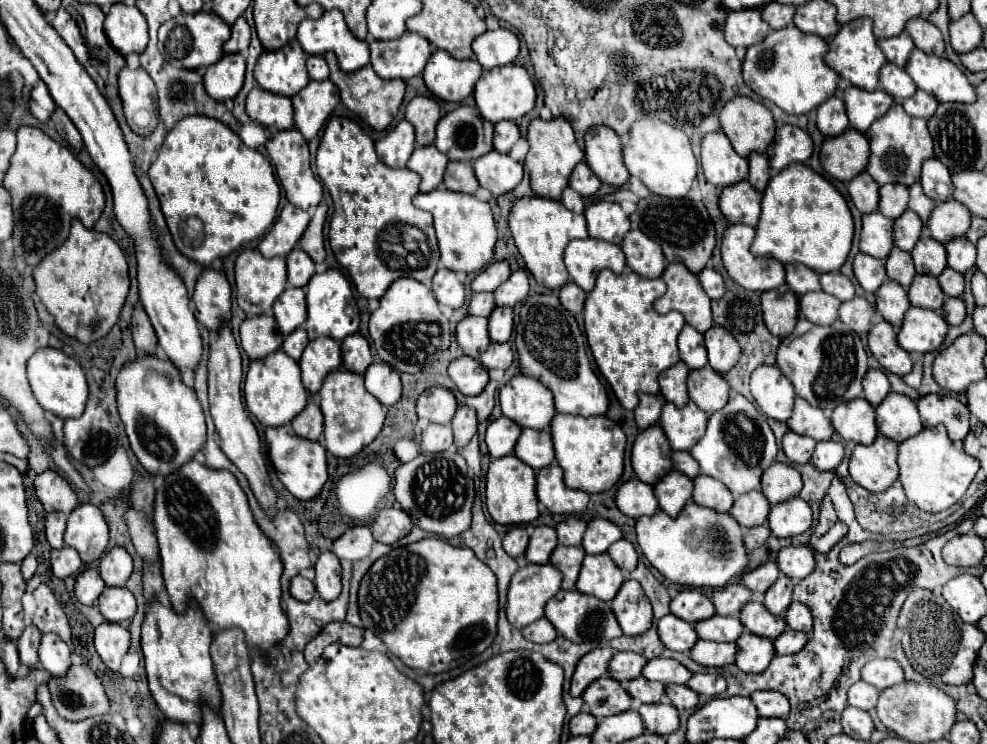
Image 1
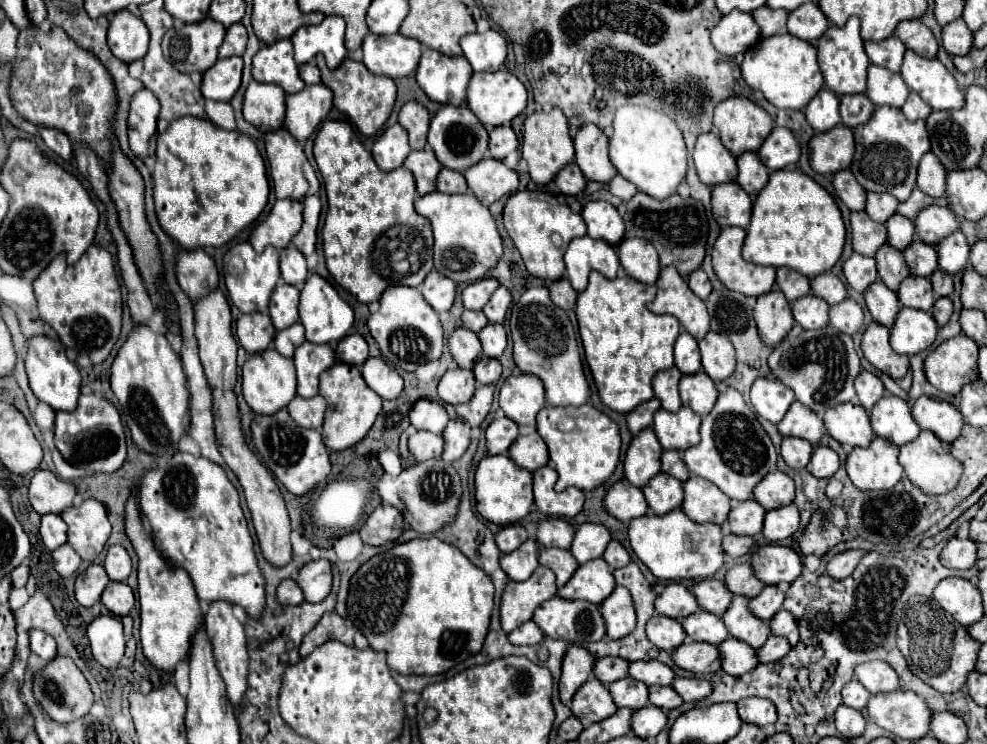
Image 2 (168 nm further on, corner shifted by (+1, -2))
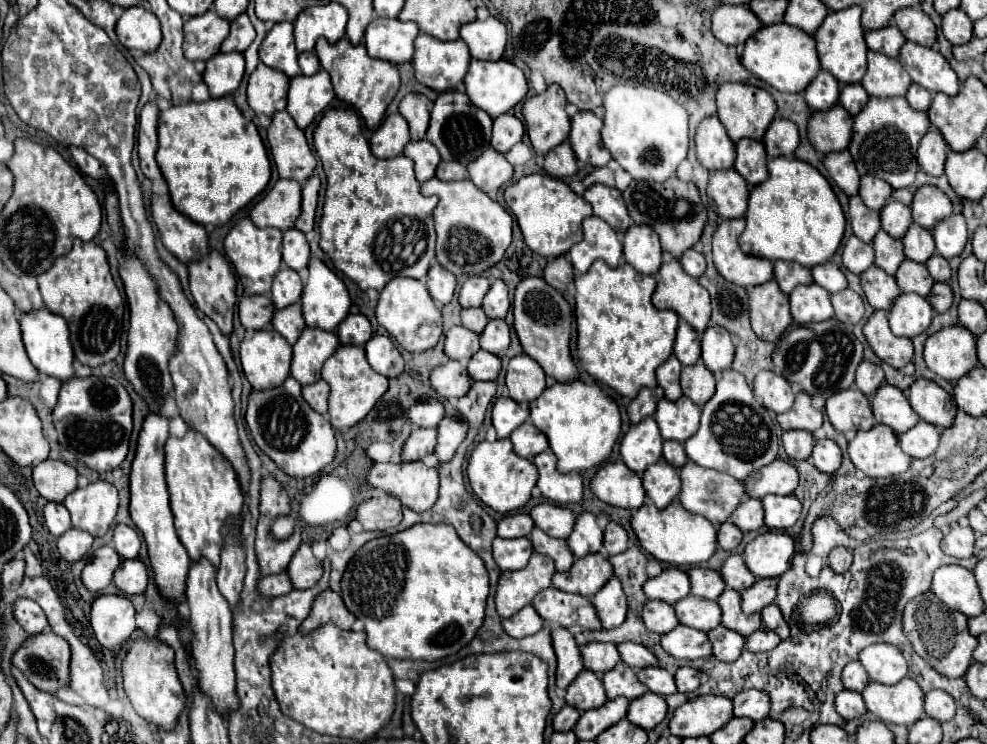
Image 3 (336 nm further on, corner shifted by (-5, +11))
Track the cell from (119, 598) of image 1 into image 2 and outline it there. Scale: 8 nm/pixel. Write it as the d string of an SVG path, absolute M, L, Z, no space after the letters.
M110 581L102 593L102 603L112 611L114 615L128 615L130 609L134 607L136 599L128 583L114 583Z

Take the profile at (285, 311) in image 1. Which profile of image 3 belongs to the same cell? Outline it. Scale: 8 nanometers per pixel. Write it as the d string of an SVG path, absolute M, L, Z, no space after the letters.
M282 268L272 282L272 302L276 308L286 308L292 306L296 302L300 302L300 294L302 294L302 280L298 276L298 272L290 270L290 268Z

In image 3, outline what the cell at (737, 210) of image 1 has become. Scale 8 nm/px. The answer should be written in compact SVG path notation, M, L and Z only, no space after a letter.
M734 168L716 170L710 174L708 198L714 212L722 220L744 218L748 208L748 196L750 196L750 190Z

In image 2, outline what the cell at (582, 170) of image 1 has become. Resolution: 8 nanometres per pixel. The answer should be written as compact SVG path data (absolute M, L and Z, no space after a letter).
M570 161L566 167L558 171L558 175L554 177L554 185L564 195L578 195L584 189L586 179L580 175L580 169L576 167L576 163Z

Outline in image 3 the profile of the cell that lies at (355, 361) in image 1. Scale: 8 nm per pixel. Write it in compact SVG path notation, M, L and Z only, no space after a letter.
M350 314L340 326L338 336L342 344L364 346L372 338L372 326L364 314Z

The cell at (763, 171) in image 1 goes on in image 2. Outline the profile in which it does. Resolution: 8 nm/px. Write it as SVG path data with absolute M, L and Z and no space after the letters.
M752 151L740 155L740 159L736 159L736 163L738 163L736 183L750 197L756 197L762 191L762 187L768 183L768 177L770 177L768 167L764 167L764 163L760 163L760 157Z

